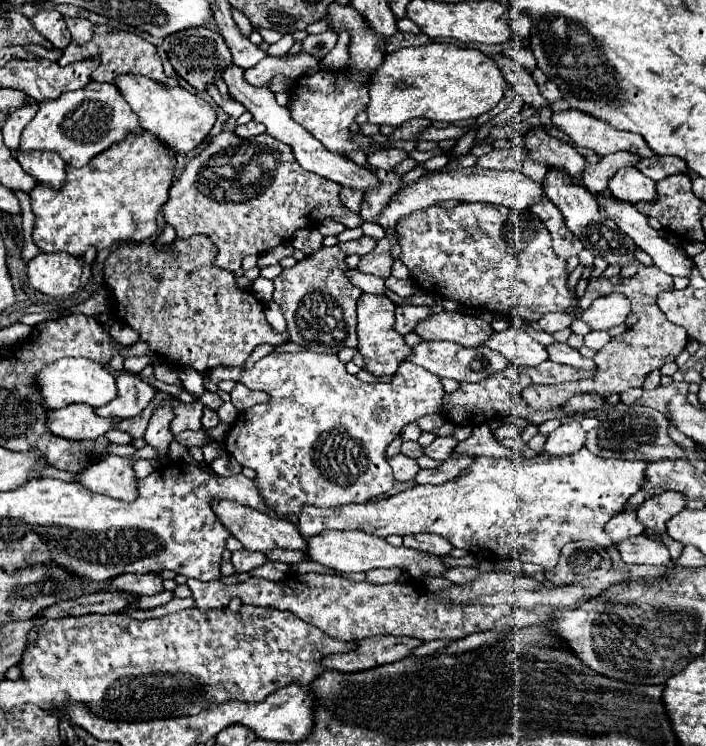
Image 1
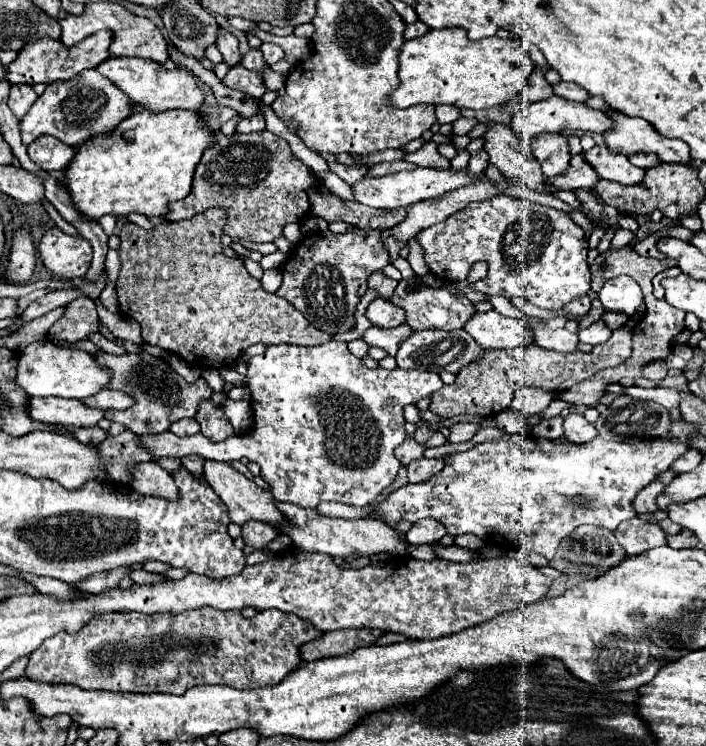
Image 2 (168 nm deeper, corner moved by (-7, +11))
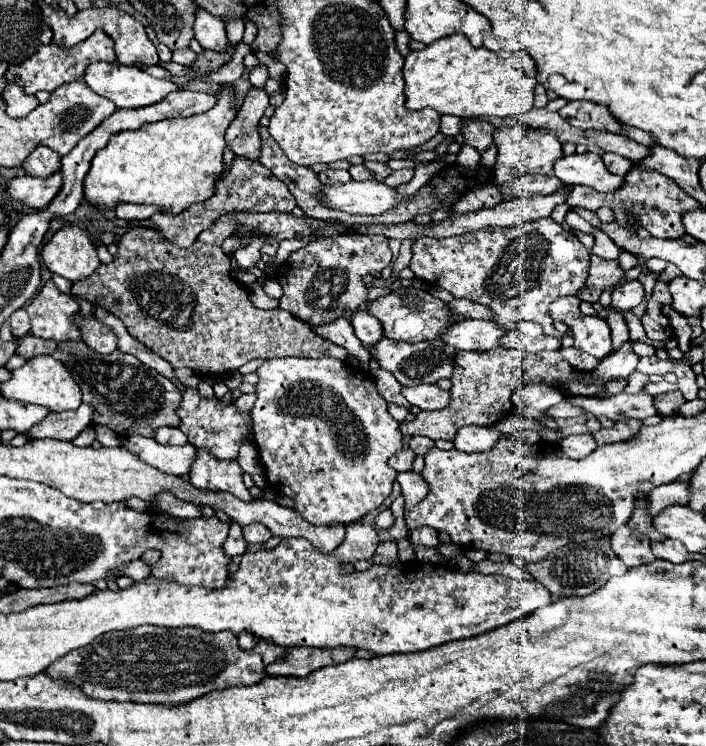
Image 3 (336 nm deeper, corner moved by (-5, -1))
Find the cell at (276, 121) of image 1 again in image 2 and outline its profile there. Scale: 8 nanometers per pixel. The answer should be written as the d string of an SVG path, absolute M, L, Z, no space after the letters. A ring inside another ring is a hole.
M218 28L218 40L216 40L216 48L222 52L224 62L228 66L236 66L240 62L240 54L238 54L238 40L236 36L228 30L228 28Z

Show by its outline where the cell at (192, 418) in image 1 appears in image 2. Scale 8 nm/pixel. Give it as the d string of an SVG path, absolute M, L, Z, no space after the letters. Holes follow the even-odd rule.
M98 350L94 354L98 358L98 364L108 368L112 372L108 390L124 390L134 398L134 406L126 410L108 410L106 418L110 422L120 422L134 434L144 432L164 432L168 426L180 418L192 418L198 410L198 402L212 396L212 388L206 384L206 380L186 382L180 374L176 374L168 362L162 358L154 358L150 354L106 354Z

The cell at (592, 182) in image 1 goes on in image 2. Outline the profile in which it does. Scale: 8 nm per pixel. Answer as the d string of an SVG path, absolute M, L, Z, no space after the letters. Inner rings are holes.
M574 154L572 160L570 160L570 168L566 172L562 172L562 176L544 178L544 180L546 180L544 192L554 194L558 190L590 188L598 182L598 176L596 176L594 168L590 168L590 164L586 164L586 160L580 154Z

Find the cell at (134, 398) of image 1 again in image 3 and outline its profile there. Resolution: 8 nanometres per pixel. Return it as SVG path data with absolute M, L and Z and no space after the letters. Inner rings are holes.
M80 404L78 410L56 412L48 420L36 424L32 432L26 432L30 438L56 438L56 440L74 440L84 428L92 424L94 408L90 404Z

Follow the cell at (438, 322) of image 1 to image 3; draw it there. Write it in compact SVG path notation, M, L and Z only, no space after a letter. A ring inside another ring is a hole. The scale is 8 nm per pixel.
M398 288L396 292L390 292L388 296L382 296L368 304L368 312L376 316L384 326L384 336L392 340L406 340L406 342L422 342L422 340L438 340L442 338L448 328L456 324L454 314L450 312L448 304L444 304L440 298L428 294L426 290L416 288Z

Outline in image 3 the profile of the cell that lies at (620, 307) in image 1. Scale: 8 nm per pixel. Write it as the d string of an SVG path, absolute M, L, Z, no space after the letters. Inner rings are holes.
M638 280L620 284L612 290L612 308L616 312L630 312L632 308L636 308L644 298L644 288Z

